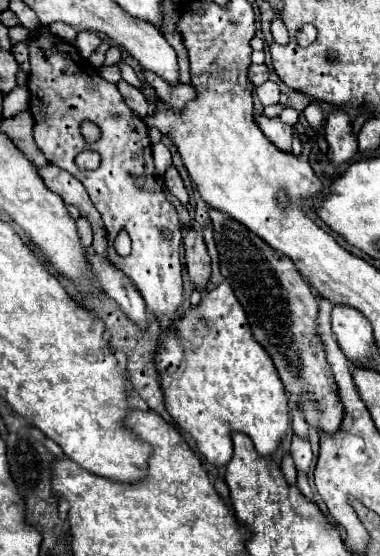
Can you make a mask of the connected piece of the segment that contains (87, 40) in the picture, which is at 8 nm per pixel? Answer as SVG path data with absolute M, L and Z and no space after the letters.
M80 31L76 35L75 46L80 51L81 55L84 55L84 58L89 58L94 49L97 49L100 45L100 37L96 33L90 33L90 31Z

